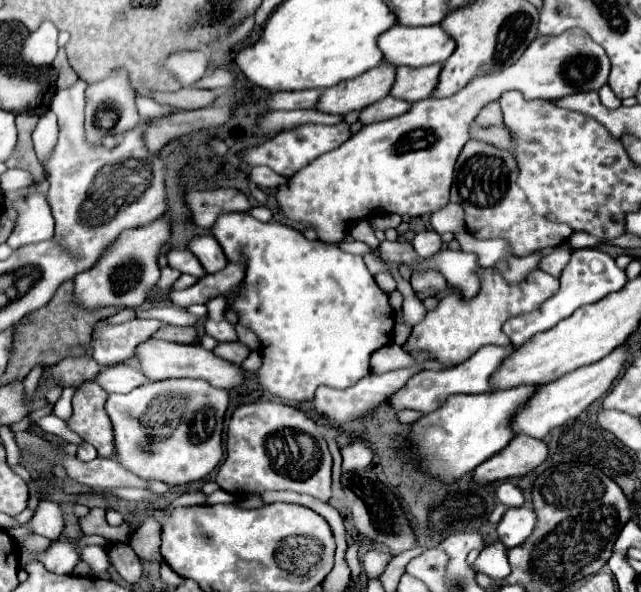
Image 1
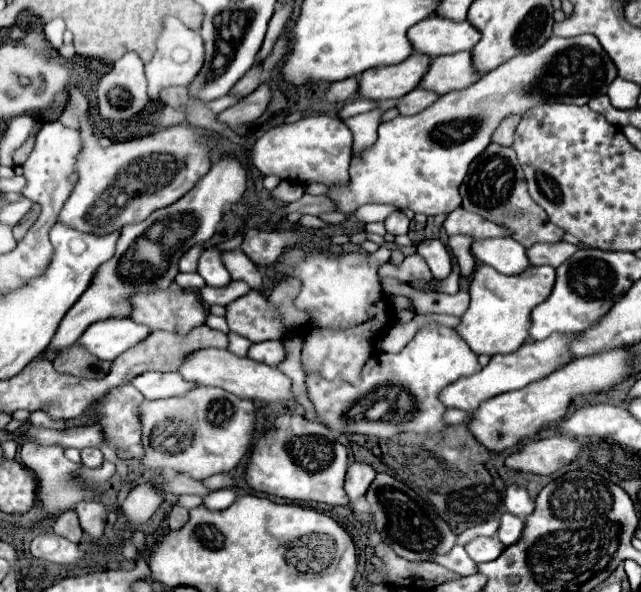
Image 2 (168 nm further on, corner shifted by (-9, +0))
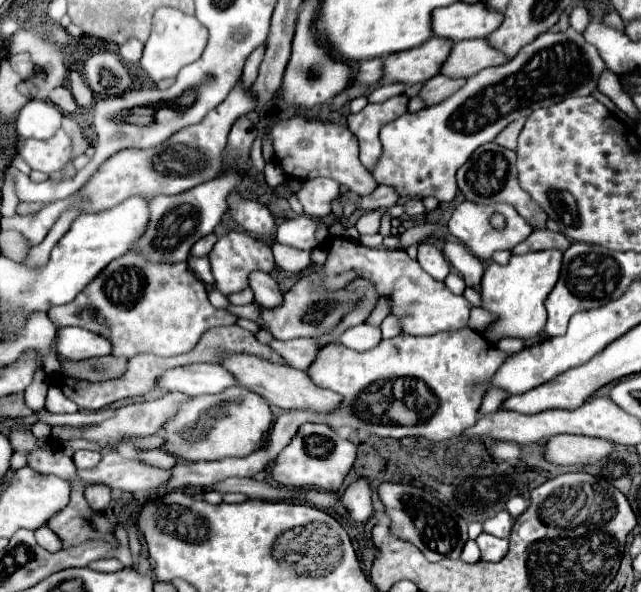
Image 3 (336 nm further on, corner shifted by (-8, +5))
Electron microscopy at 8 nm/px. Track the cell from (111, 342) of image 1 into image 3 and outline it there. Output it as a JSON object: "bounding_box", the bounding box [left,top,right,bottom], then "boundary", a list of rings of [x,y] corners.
{"bounding_box":[57,327,111,359],"boundary":[[[61,327],[57,333],[57,353],[67,359],[91,359],[101,355],[111,355],[111,341],[93,331],[83,331],[83,327]]]}

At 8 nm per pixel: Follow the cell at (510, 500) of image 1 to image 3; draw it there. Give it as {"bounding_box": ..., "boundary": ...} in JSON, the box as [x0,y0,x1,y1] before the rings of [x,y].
{"bounding_box":[507,495,529,517],"boundary":[[[515,495],[515,497],[511,497],[509,501],[507,501],[507,511],[511,513],[511,517],[519,517],[527,507],[529,507],[529,501],[527,499],[523,499],[521,495]]]}

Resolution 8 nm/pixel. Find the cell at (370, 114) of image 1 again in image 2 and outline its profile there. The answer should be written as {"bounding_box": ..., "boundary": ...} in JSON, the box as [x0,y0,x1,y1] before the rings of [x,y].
{"bounding_box":[398,88,440,116],"boundary":[[[416,88],[416,90],[412,90],[412,92],[408,92],[406,96],[400,98],[398,110],[404,116],[406,114],[418,114],[424,108],[428,108],[430,104],[434,104],[438,98],[440,98],[440,94],[436,94],[436,92],[430,92],[430,90],[424,90],[424,88]]]}

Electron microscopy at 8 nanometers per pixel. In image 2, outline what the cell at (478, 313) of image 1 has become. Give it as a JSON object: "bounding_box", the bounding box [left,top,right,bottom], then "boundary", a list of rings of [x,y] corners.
{"bounding_box":[456,266,554,354],"boundary":[[[478,266],[470,284],[470,308],[456,330],[476,354],[514,352],[528,340],[532,326],[530,312],[550,296],[554,276],[552,266],[530,266],[516,276],[500,274],[492,266]]]}

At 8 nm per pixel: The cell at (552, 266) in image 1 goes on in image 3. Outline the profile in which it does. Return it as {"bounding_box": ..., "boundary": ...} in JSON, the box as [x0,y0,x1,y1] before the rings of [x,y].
{"bounding_box":[511,229,569,255],"boundary":[[[535,229],[523,243],[519,243],[515,249],[511,249],[515,255],[531,253],[531,251],[545,251],[545,249],[559,249],[565,251],[569,247],[569,239],[561,233],[553,233],[549,229]]]}

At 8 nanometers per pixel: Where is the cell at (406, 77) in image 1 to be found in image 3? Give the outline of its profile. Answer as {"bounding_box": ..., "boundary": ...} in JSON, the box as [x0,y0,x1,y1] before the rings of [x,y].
{"bounding_box":[441,39,507,79],"boundary":[[[487,39],[459,41],[459,43],[453,43],[451,55],[447,57],[447,63],[443,63],[441,67],[441,75],[449,75],[451,79],[469,77],[473,73],[479,73],[485,67],[503,65],[505,61],[507,57],[497,49],[489,47]]]}

